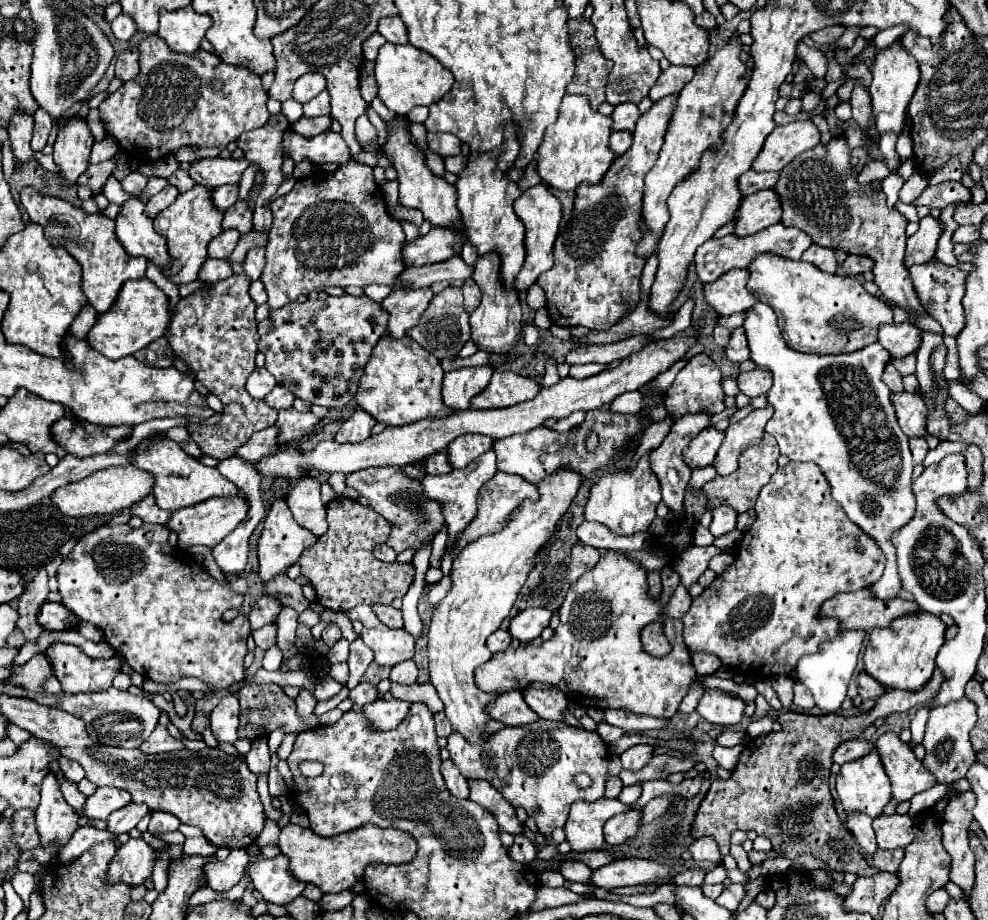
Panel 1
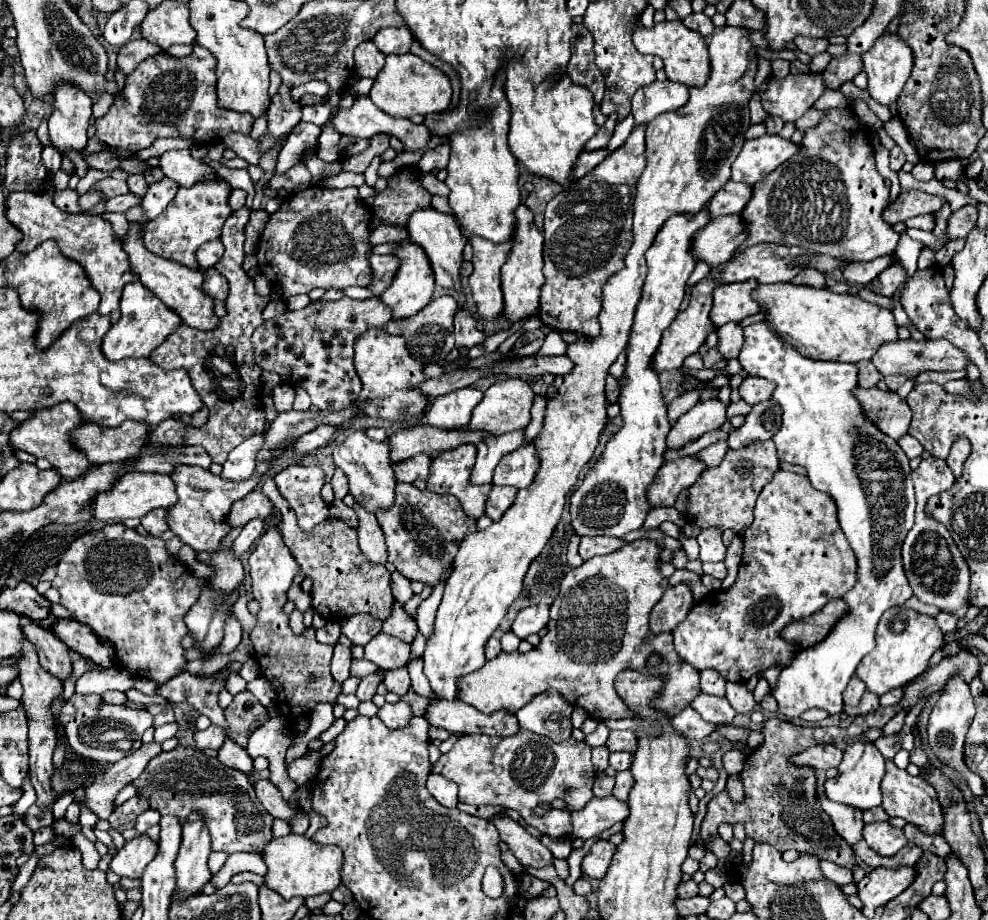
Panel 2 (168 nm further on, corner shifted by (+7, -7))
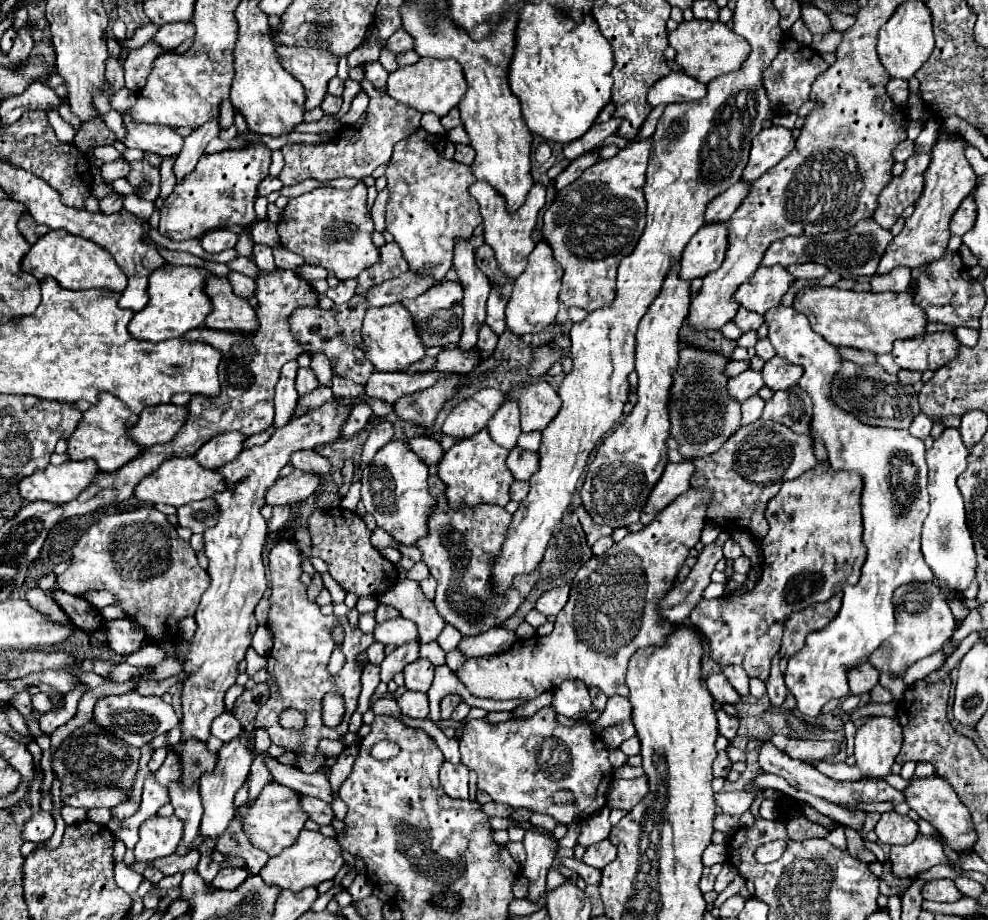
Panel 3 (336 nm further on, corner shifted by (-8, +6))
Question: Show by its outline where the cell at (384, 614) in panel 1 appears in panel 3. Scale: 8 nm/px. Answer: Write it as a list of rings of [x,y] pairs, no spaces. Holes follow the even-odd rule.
[[[397,579],[395,585],[379,597],[379,603],[395,607],[405,619],[411,619],[419,627],[421,643],[435,641],[445,627],[445,621],[439,617],[433,601],[423,595],[417,581]]]

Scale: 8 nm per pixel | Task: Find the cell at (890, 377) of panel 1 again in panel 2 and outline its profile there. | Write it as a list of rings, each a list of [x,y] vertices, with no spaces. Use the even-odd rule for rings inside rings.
[[[864,360],[864,362],[858,362],[858,368],[860,368],[860,388],[876,388],[882,374],[876,370],[876,366],[872,366],[872,360]]]

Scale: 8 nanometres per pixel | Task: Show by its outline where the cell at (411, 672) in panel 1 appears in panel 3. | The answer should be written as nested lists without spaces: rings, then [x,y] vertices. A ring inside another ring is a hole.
[[[419,659],[415,663],[409,663],[403,671],[405,675],[405,687],[409,691],[421,691],[421,693],[427,693],[431,683],[433,683],[433,663],[427,661],[427,659]]]

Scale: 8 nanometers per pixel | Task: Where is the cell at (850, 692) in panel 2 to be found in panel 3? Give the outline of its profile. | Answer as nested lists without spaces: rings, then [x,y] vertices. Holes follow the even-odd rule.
[[[865,661],[863,665],[855,665],[855,669],[847,673],[847,681],[853,695],[863,695],[863,693],[869,693],[879,683],[879,673],[875,671],[873,665]]]

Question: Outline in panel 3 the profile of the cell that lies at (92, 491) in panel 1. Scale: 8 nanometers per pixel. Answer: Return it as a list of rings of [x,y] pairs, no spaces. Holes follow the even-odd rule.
[[[173,457],[167,459],[155,473],[151,473],[149,477],[145,477],[137,489],[135,489],[135,497],[147,503],[167,503],[173,507],[181,507],[185,503],[191,501],[201,501],[207,497],[213,497],[215,493],[219,493],[225,487],[223,475],[215,469],[205,469],[201,467],[193,457]]]

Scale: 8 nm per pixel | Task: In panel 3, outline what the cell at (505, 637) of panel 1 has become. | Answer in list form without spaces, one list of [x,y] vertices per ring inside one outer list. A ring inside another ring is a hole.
[[[505,627],[489,629],[477,637],[463,637],[459,643],[459,649],[467,659],[471,657],[483,657],[483,655],[493,655],[493,653],[503,653],[513,647],[517,641],[515,631],[509,631]]]

